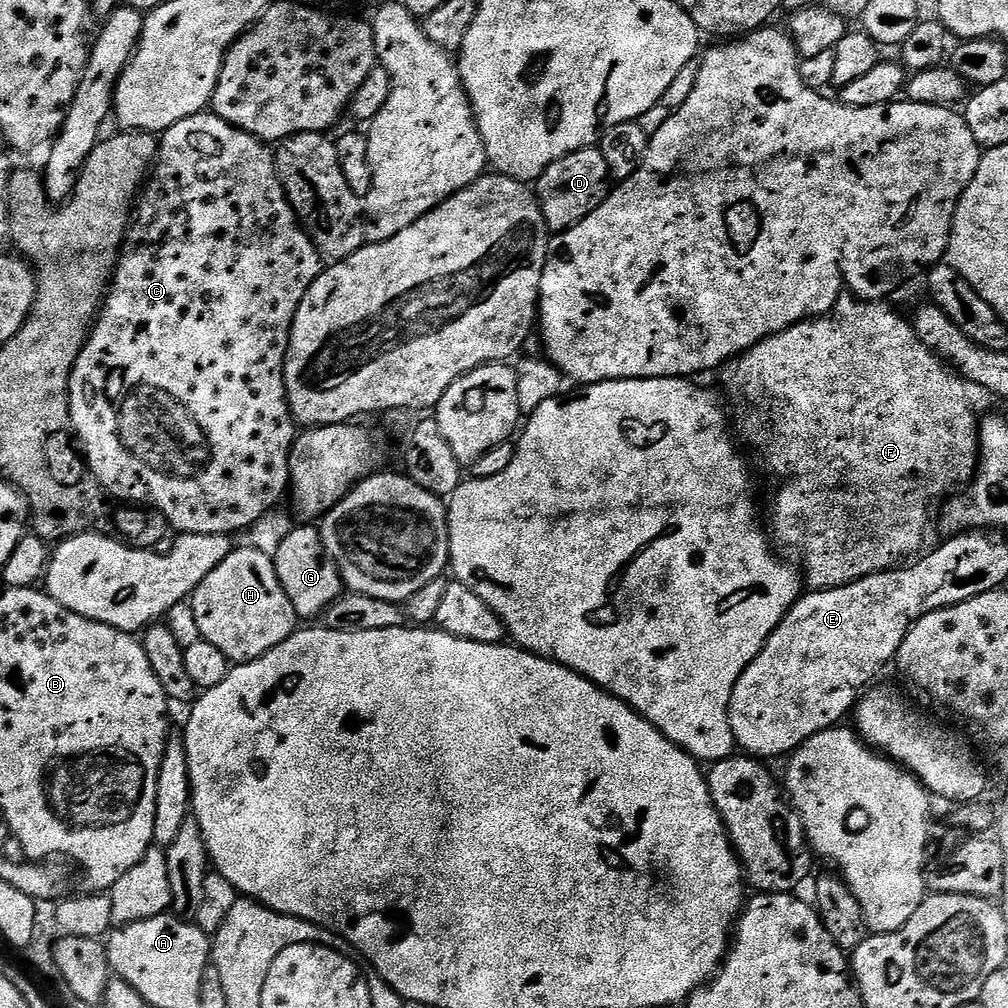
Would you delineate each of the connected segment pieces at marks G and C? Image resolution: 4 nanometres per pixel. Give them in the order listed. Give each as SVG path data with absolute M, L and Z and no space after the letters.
M304 526L308 528L293 527L290 534L286 534L286 538L278 546L278 550L274 553L276 561L276 573L282 582L282 586L286 590L286 594L290 598L290 602L294 606L297 617L304 622L312 622L315 618L323 617L324 611L330 607L345 591L346 585L340 577L341 565L330 555L330 549L324 544L324 537L321 529L316 526Z
M208 110L186 118L163 132L158 140L155 167L151 169L134 208L134 219L120 253L120 263L116 265L116 275L110 281L108 295L92 325L92 333L78 354L70 380L74 436L88 468L96 475L105 492L120 502L158 509L177 533L219 536L243 533L257 524L267 512L273 511L283 496L285 499L290 488L292 445L296 443L298 425L288 405L284 359L288 356L294 314L306 290L310 290L321 271L320 252L312 243L312 237L304 231L284 193L276 172L273 149L265 141L243 132Z

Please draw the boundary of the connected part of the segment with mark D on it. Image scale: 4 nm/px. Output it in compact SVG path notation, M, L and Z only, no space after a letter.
M596 146L583 148L554 162L534 184L534 195L548 224L548 231L552 234L562 233L582 222L582 218L589 216L607 198L609 191L606 158Z

